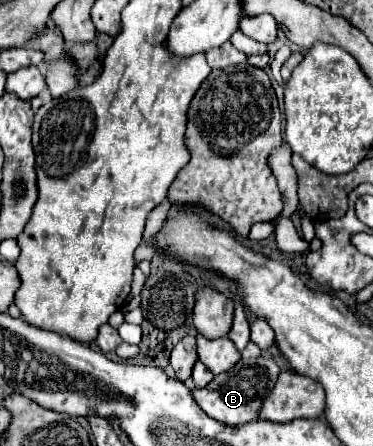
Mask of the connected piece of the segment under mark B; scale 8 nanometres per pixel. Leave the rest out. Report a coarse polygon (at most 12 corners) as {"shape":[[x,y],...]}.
{"shape":[[243,358],[205,388],[191,388],[207,416],[227,426],[257,418],[281,368]]}

